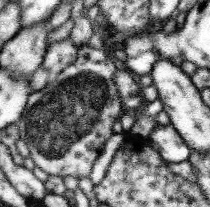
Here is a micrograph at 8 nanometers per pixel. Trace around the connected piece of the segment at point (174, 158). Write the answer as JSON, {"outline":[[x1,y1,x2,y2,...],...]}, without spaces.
{"outline":[[165,125,165,127,155,127,149,133,149,143,153,145,153,149,157,149,157,153,161,153,161,159,165,159,167,163,179,163,179,161,189,161,189,147,181,141,179,133,173,129,173,125]]}

